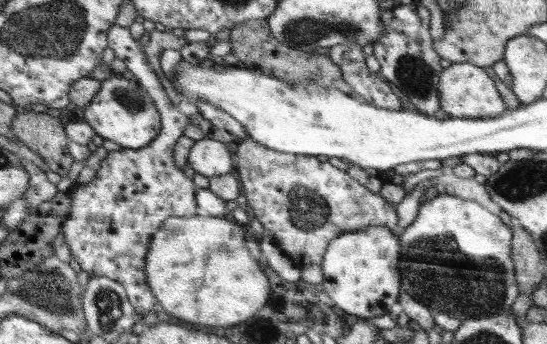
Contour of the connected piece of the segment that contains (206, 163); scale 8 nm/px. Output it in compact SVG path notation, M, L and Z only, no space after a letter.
M210 138L195 141L187 161L195 173L200 173L207 178L230 173L234 169L234 157L228 145Z

